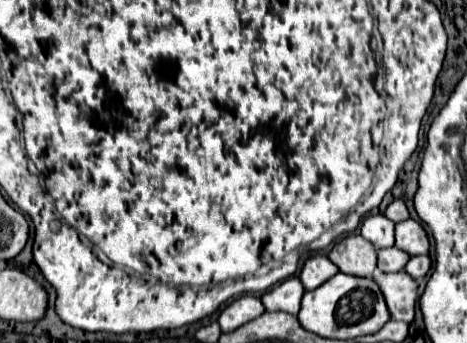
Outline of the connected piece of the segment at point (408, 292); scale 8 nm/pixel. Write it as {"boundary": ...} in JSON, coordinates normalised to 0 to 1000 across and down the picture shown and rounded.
{"boundary":[[[805,790],[801,808],[805,819],[814,819],[814,843],[822,854],[839,930],[882,942],[891,918],[891,883],[895,883],[891,819],[869,790],[852,790],[852,796]]]}

